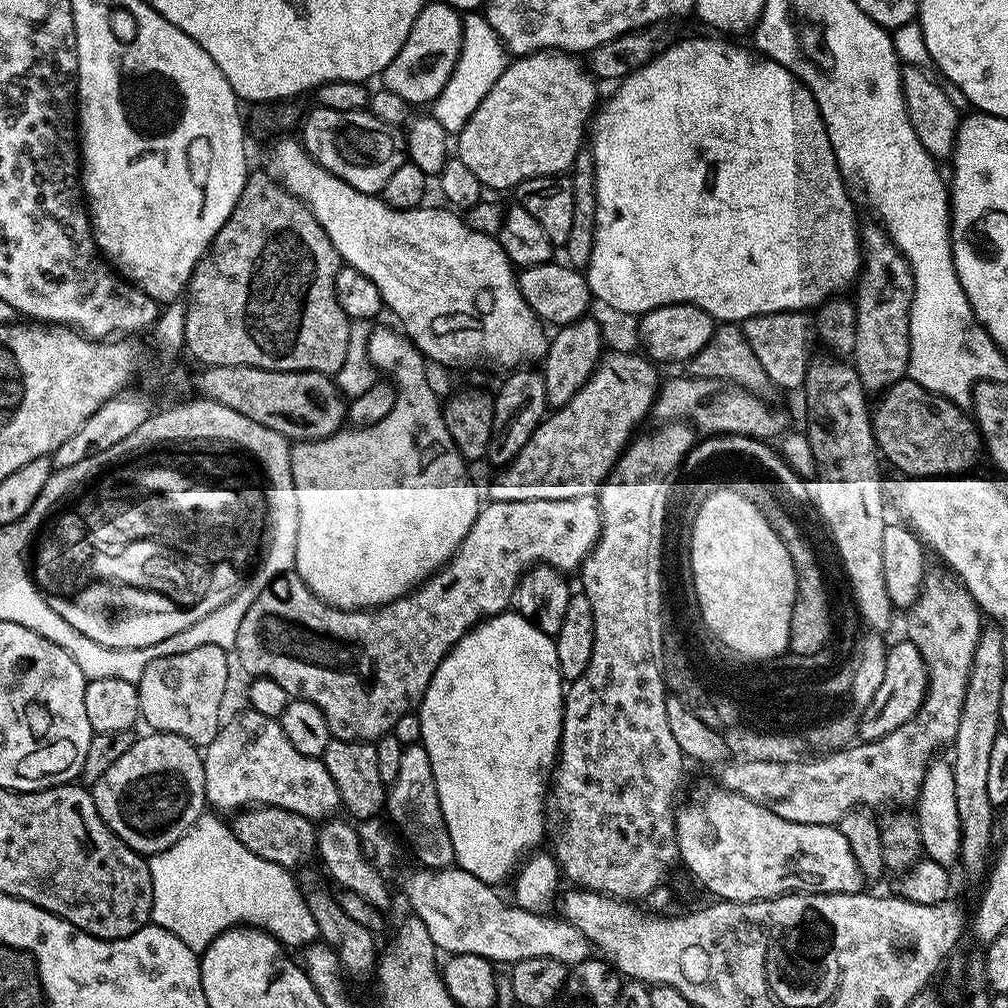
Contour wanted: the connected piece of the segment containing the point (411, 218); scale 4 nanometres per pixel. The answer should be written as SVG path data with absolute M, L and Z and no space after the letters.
M288 138L277 139L280 141L269 150L268 165L266 165L267 171L284 185L287 192L294 194L302 203L307 204L308 209L314 214L316 221L322 226L324 233L330 238L334 250L338 250L341 261L347 267L366 274L366 278L370 278L370 282L374 282L374 286L378 286L378 294L382 294L385 309L389 313L392 311L400 319L401 325L399 324L399 327L402 329L405 337L424 357L429 361L433 360L436 364L472 364L475 360L485 360L488 364L497 364L498 367L504 368L503 370L519 369L521 366L532 362L528 360L543 361L548 349L549 333L546 331L540 317L534 314L534 310L530 310L526 298L522 298L517 269L512 261L508 259L506 250L500 245L500 241L496 236L487 236L478 230L474 230L469 226L467 219L463 215L457 214L447 207L444 207L444 209L421 206L411 208L410 210L391 208L379 195L354 190L354 186L342 182L334 174L327 172L313 156L308 155L307 148L304 147L299 139L284 139Z

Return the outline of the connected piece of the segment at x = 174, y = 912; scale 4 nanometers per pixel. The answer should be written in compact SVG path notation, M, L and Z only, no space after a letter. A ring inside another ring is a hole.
M212 812L201 813L186 835L149 859L151 884L154 886L151 921L170 930L197 954L203 953L218 934L240 925L268 932L286 948L303 948L317 941L320 932L305 900L303 887L295 875L289 869L267 862L246 850L246 846L233 835L229 825L225 821L223 823L219 815L214 815Z

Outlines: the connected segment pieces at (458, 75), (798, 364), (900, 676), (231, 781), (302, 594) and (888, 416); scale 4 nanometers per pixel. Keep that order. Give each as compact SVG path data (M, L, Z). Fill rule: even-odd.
M465 11L462 19L464 25L458 60L446 86L442 86L442 92L430 105L430 115L438 118L438 123L450 134L460 132L462 126L470 118L470 114L474 114L474 110L478 108L478 102L486 98L490 86L494 86L494 82L502 78L504 69L510 63L508 49L500 41L498 34L494 34L494 30L479 11Z
M773 312L768 315L755 315L741 323L750 348L758 357L769 381L786 390L801 389L808 373L810 355L808 348L815 341L815 323L807 312Z
M900 638L900 641L889 647L886 654L886 674L882 678L882 686L878 686L878 694L866 706L858 716L858 736L861 741L867 742L877 740L910 722L914 714L922 706L924 696L928 692L928 667L918 654L918 646L914 646L907 638Z
M245 710L238 713L233 720L225 719L220 725L214 742L206 745L202 755L204 757L204 799L211 807L213 804L213 809L221 813L228 811L231 813L233 810L243 810L253 806L267 806L290 810L294 814L302 814L307 820L320 822L331 817L335 813L332 812L335 808L341 807L338 786L334 786L334 778L330 778L330 770L326 770L323 759L298 754L298 750L290 746L290 738L286 738L277 717Z
M595 495L582 497L582 498L570 498L569 501L491 501L485 503L480 509L480 513L474 518L474 526L470 526L470 534L466 534L466 538L462 538L462 542L458 546L455 556L448 559L447 564L444 567L436 571L435 576L429 576L423 584L412 589L411 592L406 596L399 596L394 602L389 604L383 604L381 608L370 608L367 610L353 610L351 608L336 608L332 604L327 604L322 598L318 598L313 594L310 589L306 586L306 582L302 582L302 578L295 574L285 574L274 578L274 582L270 582L270 586L266 586L266 590L262 590L258 594L258 598L254 598L254 606L250 606L246 610L246 618L242 618L242 626L238 626L238 636L236 647L234 649L234 656L240 659L240 664L249 672L249 677L255 678L258 676L265 676L270 678L274 682L278 682L278 686L282 686L282 690L286 690L286 694L289 698L295 698L298 700L305 700L306 702L314 702L314 706L318 706L318 710L322 710L322 714L326 714L326 726L332 732L333 737L338 740L363 740L365 742L376 742L379 738L384 737L388 733L391 733L396 727L398 718L409 715L413 710L419 709L421 702L424 700L424 695L426 694L426 686L430 686L430 678L434 678L434 670L438 670L438 666L444 660L444 656L455 644L459 642L460 639L468 633L471 628L476 627L481 620L488 619L489 616L496 616L500 612L509 611L510 605L513 603L516 587L520 579L524 577L525 572L529 568L537 564L546 564L550 568L557 568L558 571L565 574L572 574L579 569L580 565L584 563L584 559L592 552L592 547L596 544L596 539L600 536L600 505L598 503L597 497Z
M910 378L894 382L884 389L879 400L880 405L871 409L872 433L879 455L887 463L889 460L897 468L897 473L906 476L959 476L971 469L968 467L975 462L979 452L981 455L982 437L969 413L961 405L918 386L918 382Z

